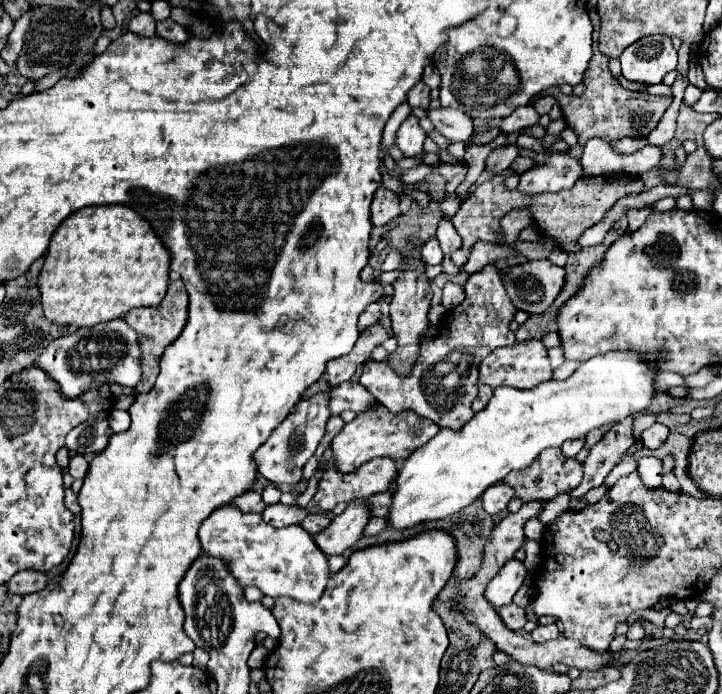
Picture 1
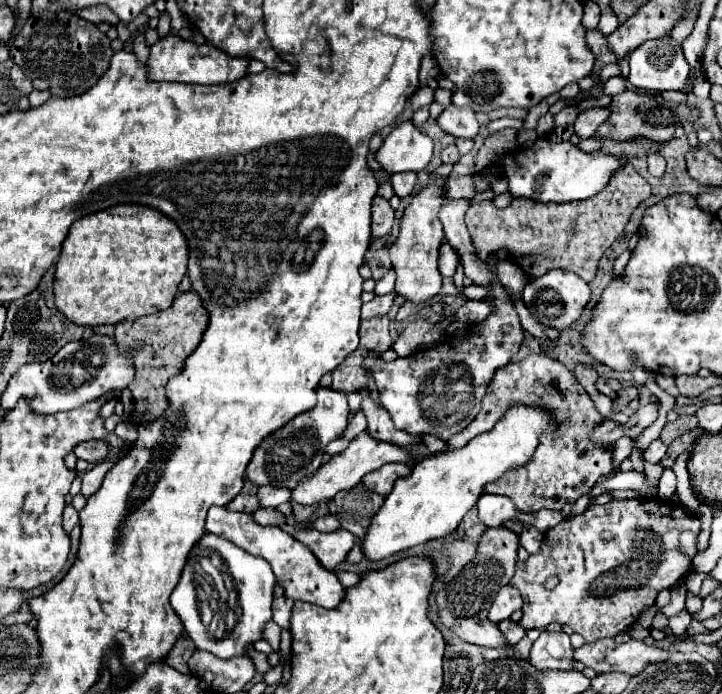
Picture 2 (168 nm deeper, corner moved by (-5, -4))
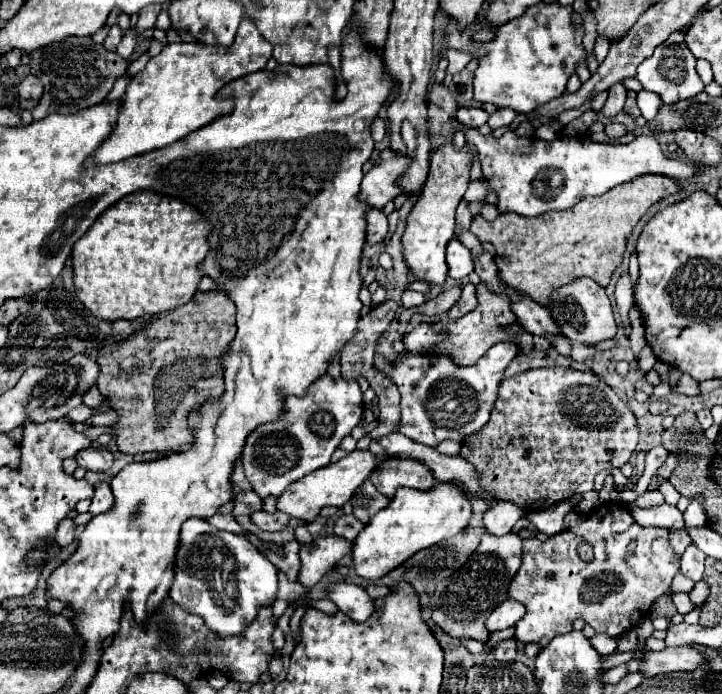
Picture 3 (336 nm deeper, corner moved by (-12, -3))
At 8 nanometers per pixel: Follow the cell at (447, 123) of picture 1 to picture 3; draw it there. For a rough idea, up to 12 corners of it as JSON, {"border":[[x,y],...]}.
{"border":[[478,107],[458,109],[456,119],[466,127],[482,127],[488,113]]}

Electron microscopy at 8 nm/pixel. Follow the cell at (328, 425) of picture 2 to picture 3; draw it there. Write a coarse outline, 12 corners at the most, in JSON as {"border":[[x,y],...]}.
{"border":[[328,373],[246,439],[262,499],[326,467],[360,423],[358,383]]}

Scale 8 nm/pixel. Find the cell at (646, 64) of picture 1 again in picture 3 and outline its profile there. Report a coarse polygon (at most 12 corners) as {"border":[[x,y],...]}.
{"border":[[676,31],[638,65],[636,79],[662,105],[704,89]]}

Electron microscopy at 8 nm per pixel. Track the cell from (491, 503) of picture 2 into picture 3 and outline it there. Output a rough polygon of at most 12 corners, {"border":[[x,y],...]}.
{"border":[[498,501],[484,513],[490,535],[506,535],[522,515],[522,507]]}

